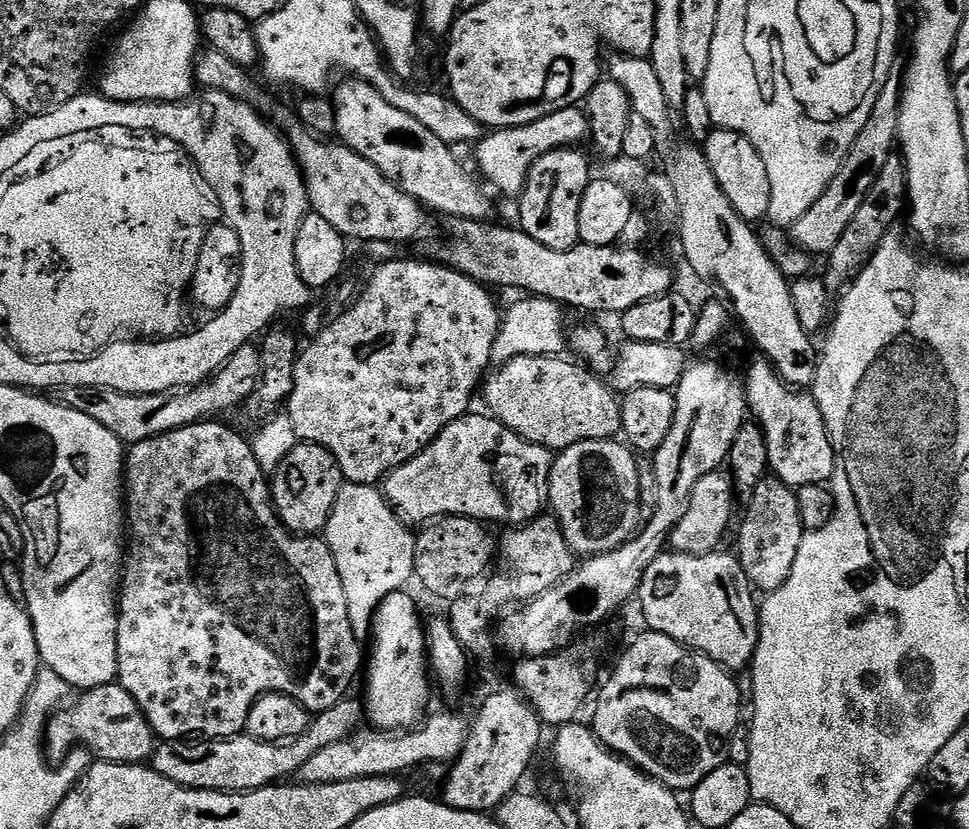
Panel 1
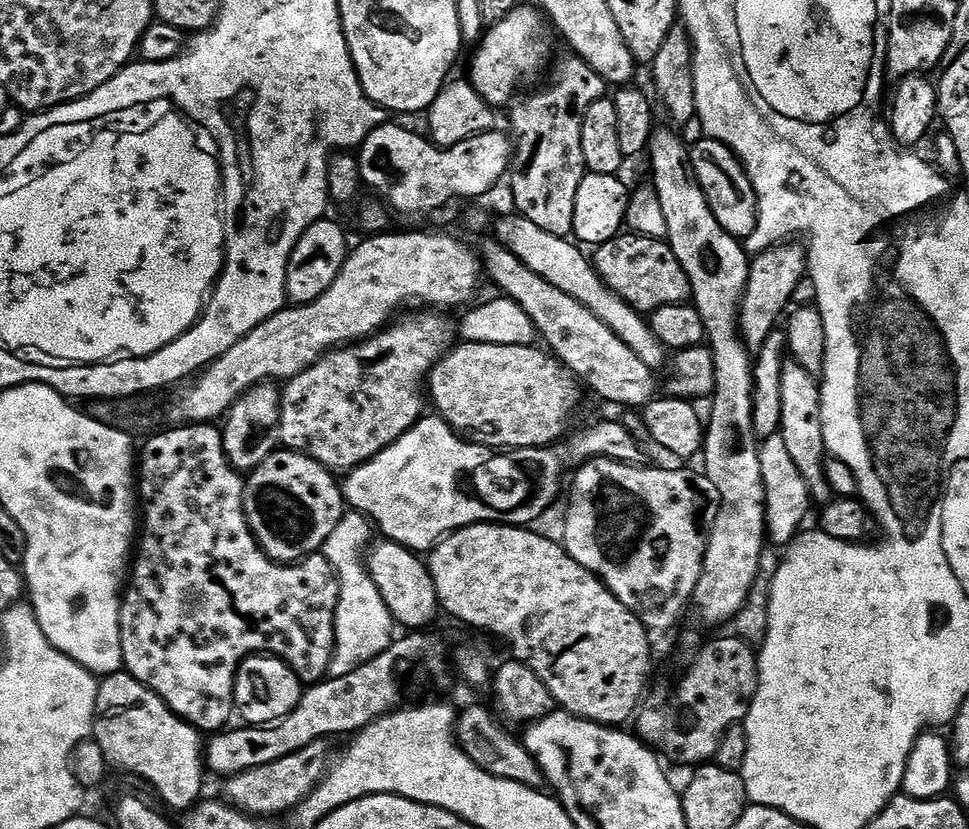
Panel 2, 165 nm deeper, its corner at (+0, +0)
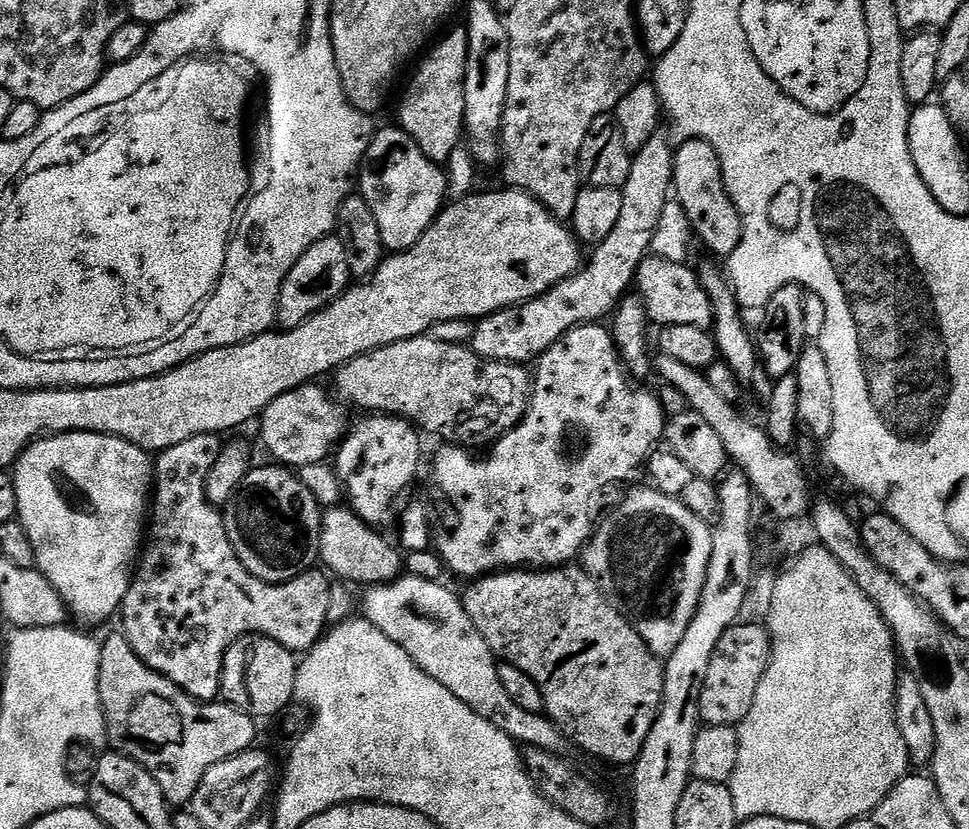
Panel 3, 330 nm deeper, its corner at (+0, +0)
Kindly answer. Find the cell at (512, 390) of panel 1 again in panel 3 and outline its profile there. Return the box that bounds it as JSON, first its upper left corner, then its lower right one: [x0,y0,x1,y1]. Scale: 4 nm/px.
[334,334,534,446]

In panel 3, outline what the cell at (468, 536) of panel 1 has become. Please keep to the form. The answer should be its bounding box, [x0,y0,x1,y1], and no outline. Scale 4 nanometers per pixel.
[462,566,664,765]

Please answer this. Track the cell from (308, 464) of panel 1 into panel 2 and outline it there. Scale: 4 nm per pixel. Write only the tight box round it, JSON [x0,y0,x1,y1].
[244,450,346,564]

